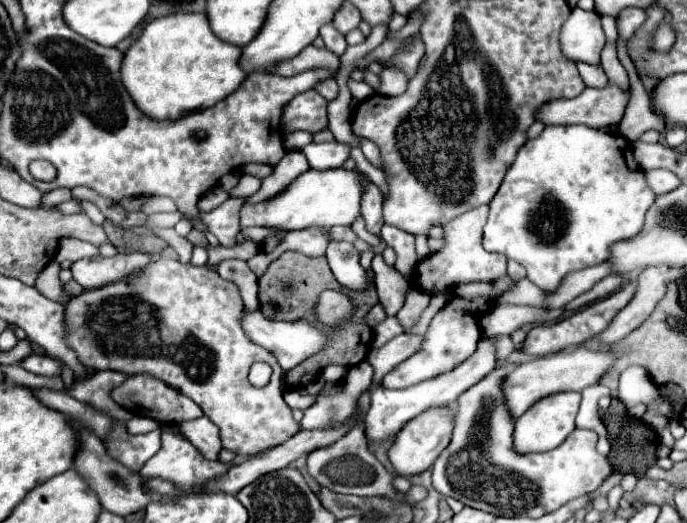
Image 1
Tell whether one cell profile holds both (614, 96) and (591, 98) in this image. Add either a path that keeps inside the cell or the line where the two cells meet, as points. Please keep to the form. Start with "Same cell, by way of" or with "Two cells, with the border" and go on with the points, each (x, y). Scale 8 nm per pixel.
Same cell, by way of (603, 94)

